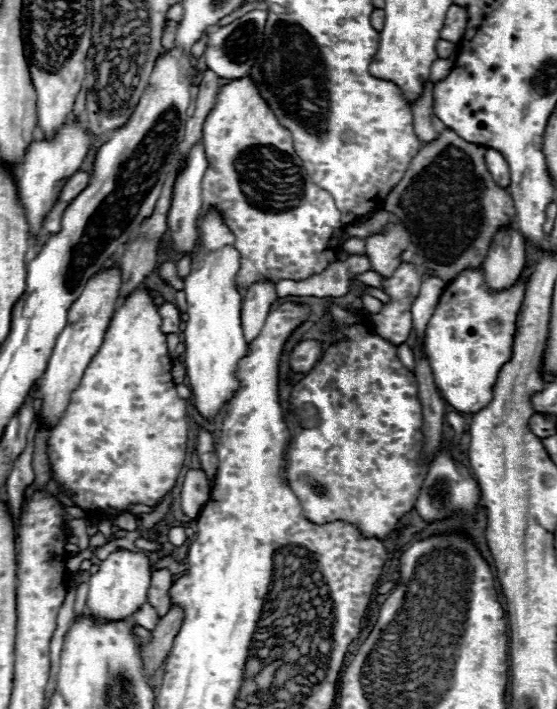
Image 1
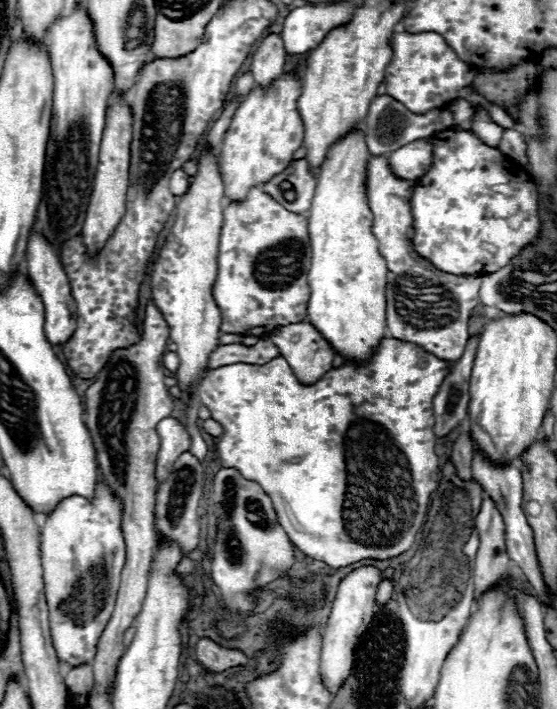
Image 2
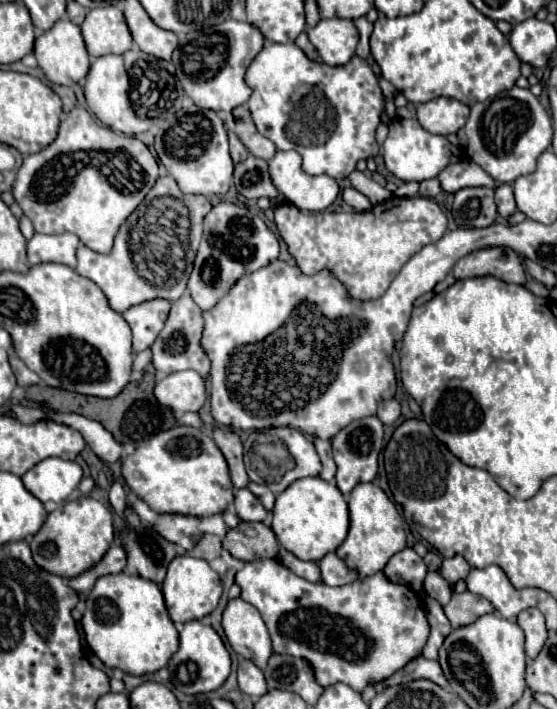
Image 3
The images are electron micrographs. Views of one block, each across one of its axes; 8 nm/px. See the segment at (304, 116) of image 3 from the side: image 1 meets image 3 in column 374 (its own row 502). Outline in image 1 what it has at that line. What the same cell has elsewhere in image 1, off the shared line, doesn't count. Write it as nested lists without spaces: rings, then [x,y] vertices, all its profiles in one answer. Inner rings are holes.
[[[138,288],[134,290],[130,296],[126,296],[126,300],[116,308],[110,326],[106,330],[104,342],[100,346],[100,350],[92,356],[78,388],[72,392],[70,396],[70,404],[66,406],[66,412],[62,416],[62,420],[58,422],[58,426],[52,430],[50,438],[48,438],[48,458],[50,464],[54,468],[56,474],[56,482],[62,484],[62,490],[68,492],[72,490],[74,496],[72,500],[76,502],[76,506],[80,506],[86,512],[96,512],[96,510],[104,510],[104,508],[116,508],[116,510],[126,510],[130,504],[140,502],[140,504],[148,504],[154,506],[158,500],[162,500],[174,486],[178,480],[178,474],[182,470],[184,464],[184,454],[186,454],[186,442],[188,442],[188,424],[186,424],[186,412],[188,412],[188,402],[182,400],[176,392],[176,384],[172,382],[172,358],[168,354],[168,344],[166,344],[166,334],[162,332],[162,318],[158,314],[158,306],[154,304],[154,298],[150,294],[148,288]]]

